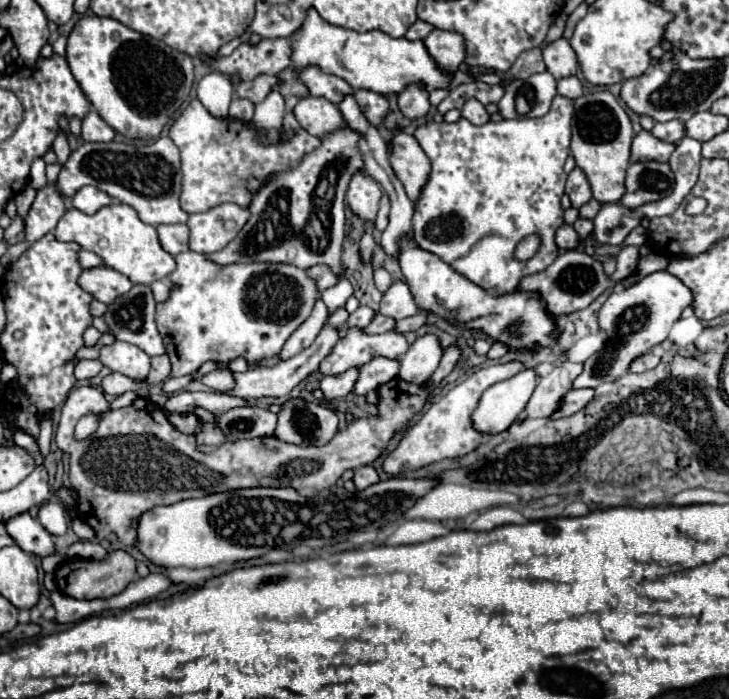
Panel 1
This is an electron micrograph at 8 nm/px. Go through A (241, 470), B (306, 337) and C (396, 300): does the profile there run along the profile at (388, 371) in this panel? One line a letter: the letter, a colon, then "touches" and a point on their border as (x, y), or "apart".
A: touches (386, 382)
B: apart
C: apart

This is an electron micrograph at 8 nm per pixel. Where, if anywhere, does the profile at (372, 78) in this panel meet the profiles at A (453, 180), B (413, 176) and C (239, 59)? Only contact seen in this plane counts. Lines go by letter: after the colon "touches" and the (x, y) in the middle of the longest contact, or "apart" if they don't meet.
A: apart
B: apart
C: touches (291, 51)

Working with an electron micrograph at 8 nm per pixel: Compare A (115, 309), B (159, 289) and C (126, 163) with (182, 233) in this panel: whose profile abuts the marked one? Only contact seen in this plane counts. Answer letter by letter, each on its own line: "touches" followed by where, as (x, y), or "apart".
A: apart
B: apart
C: touches (171, 223)

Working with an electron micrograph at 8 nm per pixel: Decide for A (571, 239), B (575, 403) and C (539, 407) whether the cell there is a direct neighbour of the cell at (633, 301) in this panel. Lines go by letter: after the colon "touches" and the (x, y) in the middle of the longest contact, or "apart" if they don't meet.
A: apart
B: touches (582, 388)
C: touches (577, 376)

